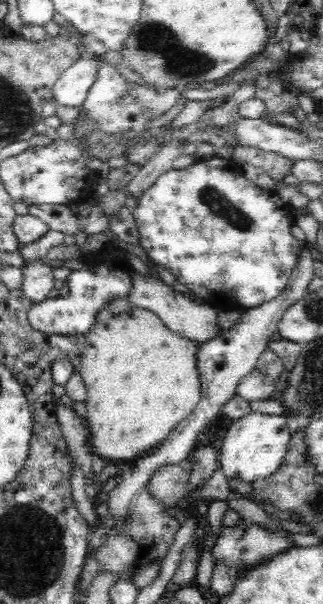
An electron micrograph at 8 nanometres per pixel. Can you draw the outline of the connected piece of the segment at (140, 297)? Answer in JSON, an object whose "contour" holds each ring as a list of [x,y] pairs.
{"contour":[[[137,273],[132,280],[133,288],[129,290],[128,301],[139,308],[154,312],[175,334],[201,344],[221,334],[222,329],[217,325],[217,307],[208,305],[206,302],[195,303],[189,296],[181,294],[162,282],[156,274],[145,276]]]}

